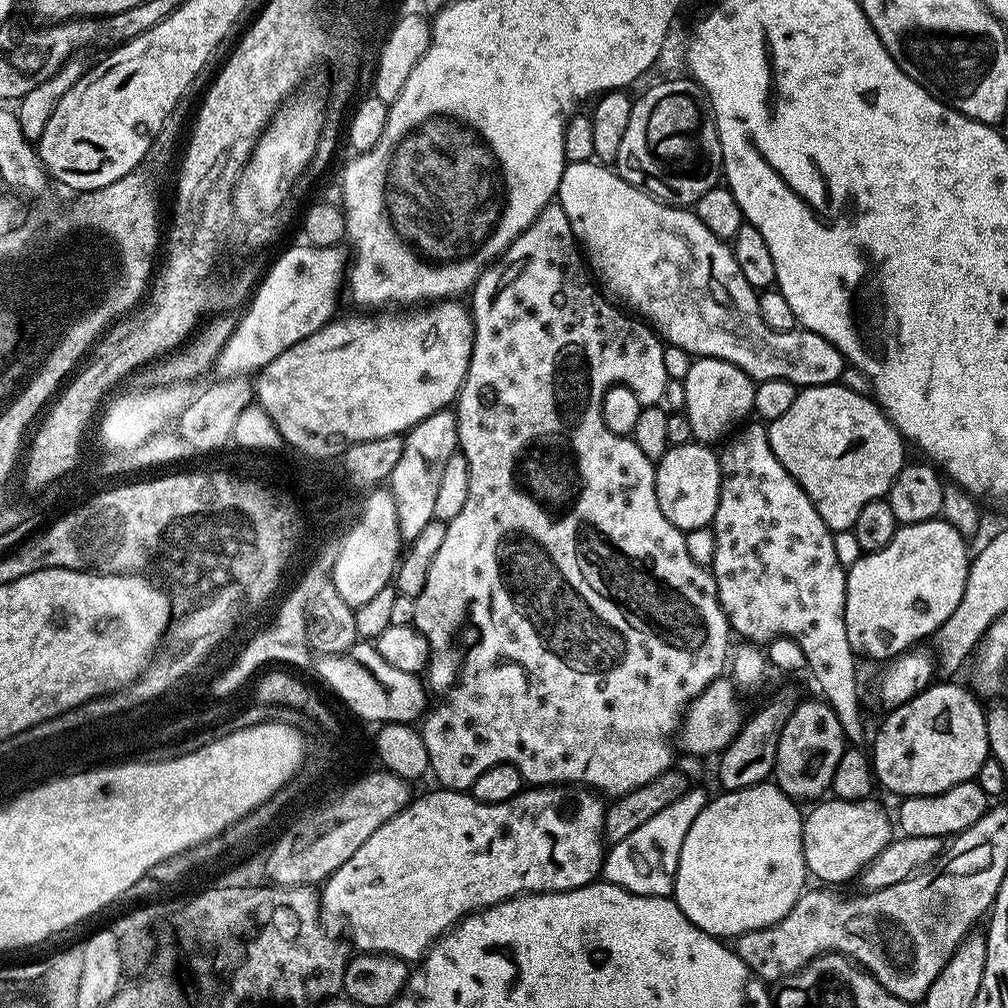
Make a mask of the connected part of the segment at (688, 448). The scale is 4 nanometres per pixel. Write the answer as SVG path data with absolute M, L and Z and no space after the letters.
M693 442L669 447L656 464L656 493L662 514L674 527L686 533L711 525L720 497L720 457L707 443Z

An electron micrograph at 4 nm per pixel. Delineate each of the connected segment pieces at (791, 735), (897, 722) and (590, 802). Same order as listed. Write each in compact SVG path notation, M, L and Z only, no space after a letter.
M820 698L801 699L792 709L790 722L786 722L782 730L782 738L778 738L778 758L774 773L776 787L797 802L819 801L832 788L833 781L841 771L845 749L844 731L831 704Z
M933 682L913 700L887 713L884 725L872 744L870 759L875 779L884 788L904 796L933 796L946 791L961 780L976 777L984 760L989 759L988 735L986 734L985 709L960 684L939 684Z
M532 786L522 790L514 798L497 804L480 804L468 792L454 792L451 790L435 790L428 792L425 796L413 799L401 812L394 814L394 818L387 820L354 854L347 862L332 873L322 885L320 907L323 915L329 921L341 924L348 931L352 939L351 947L360 952L389 952L389 957L400 962L416 962L423 957L424 953L464 917L480 911L481 908L489 908L500 904L504 900L512 900L515 896L523 896L533 892L565 892L581 888L593 883L601 875L604 858L606 855L606 825L604 813L606 804L595 791L583 786Z

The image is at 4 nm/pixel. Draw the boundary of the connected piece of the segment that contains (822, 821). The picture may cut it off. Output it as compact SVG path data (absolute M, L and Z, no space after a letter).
M824 798L819 801L804 816L804 867L809 873L812 872L820 880L825 880L825 885L840 886L843 880L852 881L859 877L864 867L894 839L894 820L875 804L875 799L866 800L837 800Z

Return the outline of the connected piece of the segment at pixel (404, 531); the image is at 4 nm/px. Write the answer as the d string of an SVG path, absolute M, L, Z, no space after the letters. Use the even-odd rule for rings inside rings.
M451 407L430 414L430 418L408 429L404 436L404 449L398 458L398 466L394 466L390 477L390 491L396 503L401 541L410 542L418 538L426 522L433 520L438 485L446 462L450 462L450 458L457 455L459 442L458 422Z

